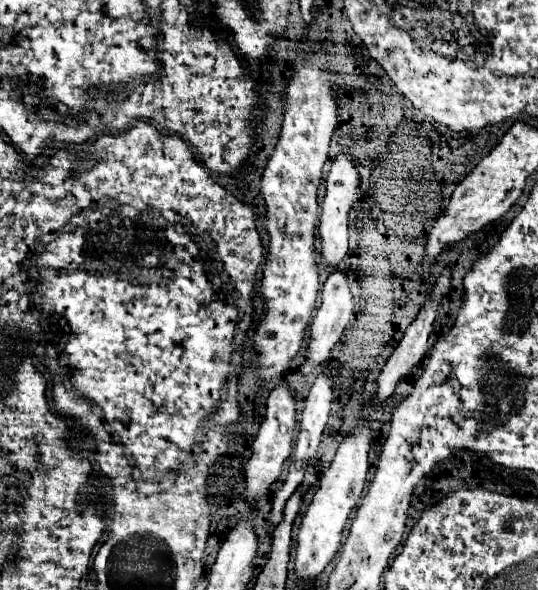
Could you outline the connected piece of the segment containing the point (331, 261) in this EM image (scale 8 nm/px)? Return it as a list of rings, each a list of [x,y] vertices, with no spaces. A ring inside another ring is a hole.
[[[348,148],[342,150],[342,154],[336,156],[332,162],[330,174],[326,178],[326,198],[322,202],[322,214],[320,214],[320,226],[318,226],[318,236],[322,242],[322,258],[328,266],[338,266],[340,260],[348,252],[348,214],[358,202],[360,196],[360,174],[358,174],[358,164],[350,156]]]

